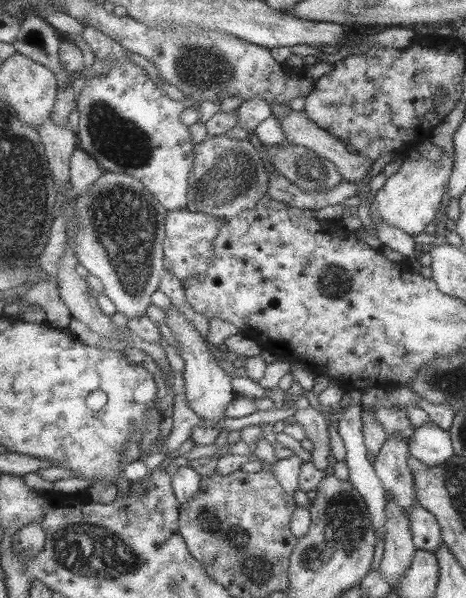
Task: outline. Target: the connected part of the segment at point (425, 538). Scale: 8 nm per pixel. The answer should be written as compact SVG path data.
M418 503L411 504L407 512L411 541L415 550L432 551L439 547L441 542L440 529L435 516L432 516Z

